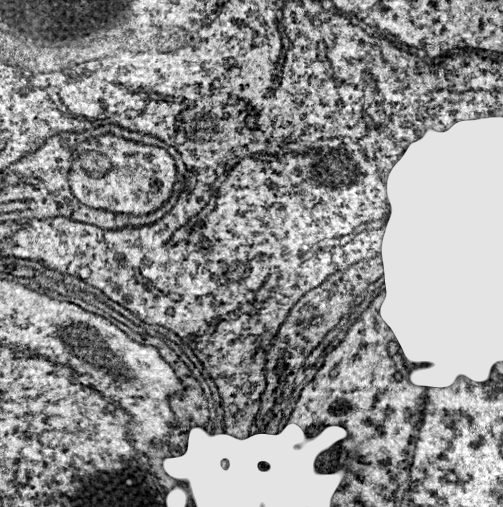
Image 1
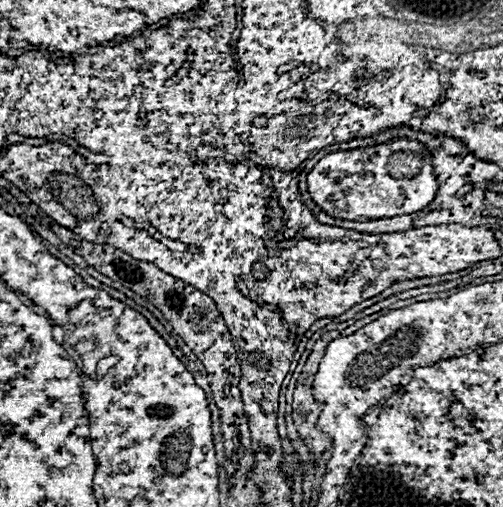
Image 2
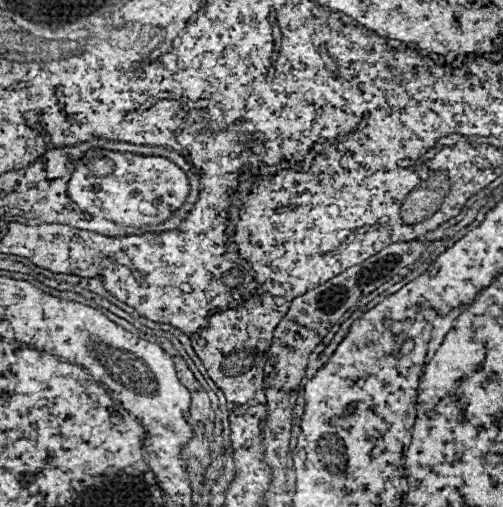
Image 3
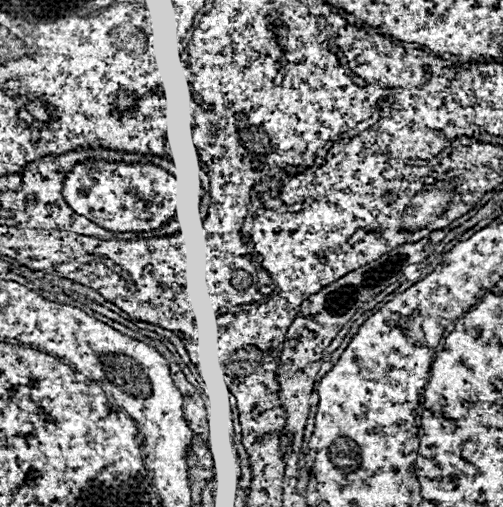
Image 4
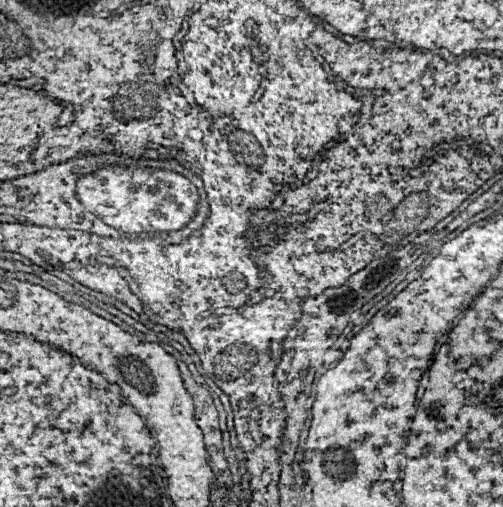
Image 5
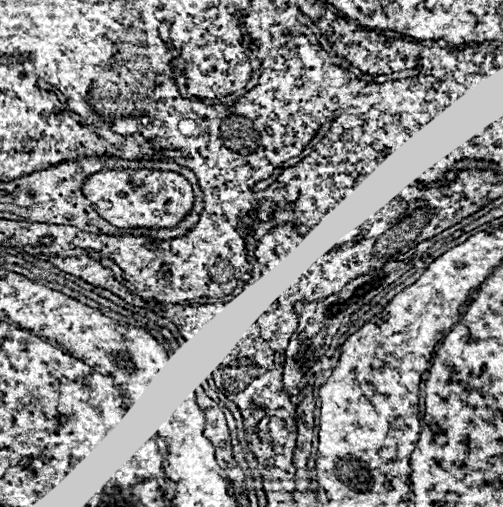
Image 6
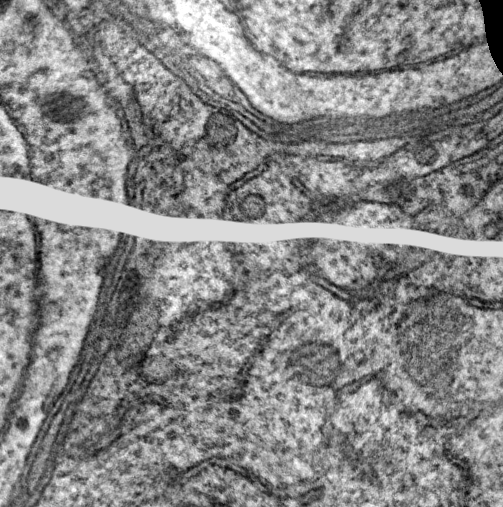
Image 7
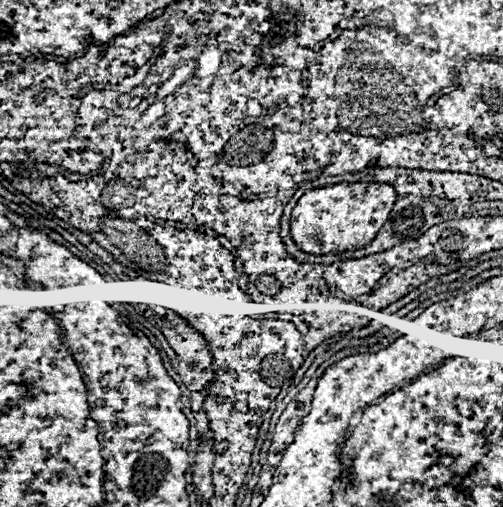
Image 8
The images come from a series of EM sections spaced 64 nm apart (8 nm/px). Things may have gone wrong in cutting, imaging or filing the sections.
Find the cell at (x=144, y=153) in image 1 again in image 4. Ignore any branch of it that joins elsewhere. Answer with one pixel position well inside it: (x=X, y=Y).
(x=122, y=197)

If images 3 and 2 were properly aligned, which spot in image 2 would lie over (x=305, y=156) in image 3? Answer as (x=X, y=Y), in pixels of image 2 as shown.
(x=202, y=150)

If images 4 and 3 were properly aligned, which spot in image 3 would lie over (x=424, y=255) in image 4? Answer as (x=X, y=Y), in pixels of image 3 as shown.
(x=416, y=256)

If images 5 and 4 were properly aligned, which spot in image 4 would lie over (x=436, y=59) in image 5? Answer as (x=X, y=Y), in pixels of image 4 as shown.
(x=449, y=63)

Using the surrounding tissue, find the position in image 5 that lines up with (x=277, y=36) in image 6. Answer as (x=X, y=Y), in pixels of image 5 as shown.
(x=276, y=51)

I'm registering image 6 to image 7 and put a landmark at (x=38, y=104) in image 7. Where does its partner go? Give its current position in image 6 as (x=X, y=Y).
(x=381, y=496)

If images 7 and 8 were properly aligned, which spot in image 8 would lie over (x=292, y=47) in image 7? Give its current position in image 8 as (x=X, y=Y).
(x=384, y=426)

